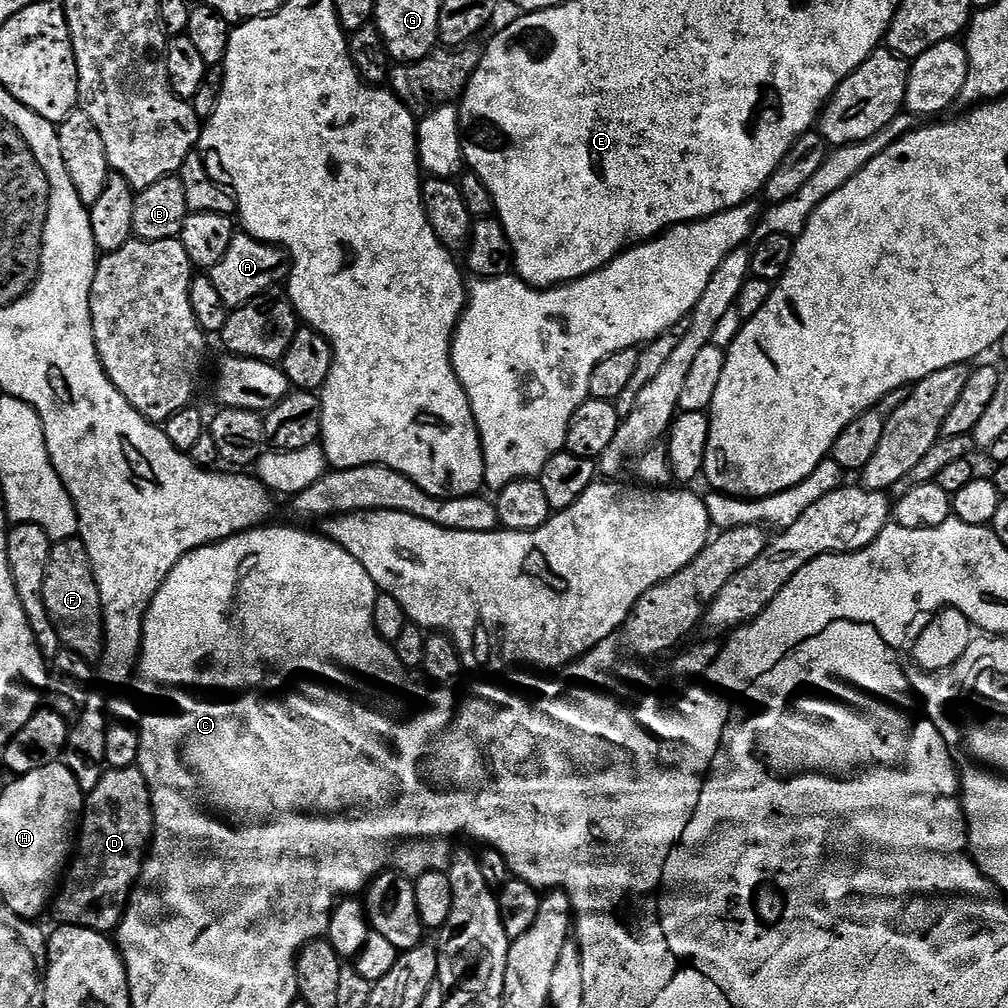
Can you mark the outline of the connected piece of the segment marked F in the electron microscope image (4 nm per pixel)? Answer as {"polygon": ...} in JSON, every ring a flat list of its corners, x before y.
{"polygon":[[73,538,53,543,44,579,44,605,52,625,58,630,64,648,96,662,104,653,104,607,102,594,83,540]]}

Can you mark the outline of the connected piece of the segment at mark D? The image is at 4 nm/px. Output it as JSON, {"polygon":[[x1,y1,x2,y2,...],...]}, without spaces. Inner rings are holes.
{"polygon":[[109,767,102,782,87,793,82,823,78,828,78,847,74,859,54,896,54,912,64,926,115,933,132,892,140,883,144,861,156,835,152,795,139,767]]}

